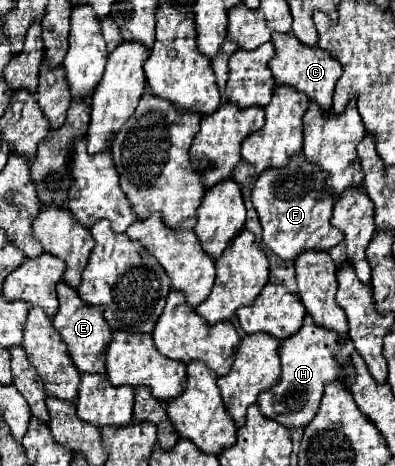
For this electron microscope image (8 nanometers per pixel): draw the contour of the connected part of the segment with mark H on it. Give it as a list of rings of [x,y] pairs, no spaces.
[[[306,315],[300,331],[292,335],[292,339],[284,339],[284,343],[280,343],[280,379],[258,399],[258,405],[268,419],[274,419],[286,427],[306,427],[312,421],[312,415],[316,415],[320,407],[324,385],[340,377],[340,363],[336,363],[338,341],[340,339],[336,339],[334,331],[316,327],[316,323],[312,323],[312,317]]]

